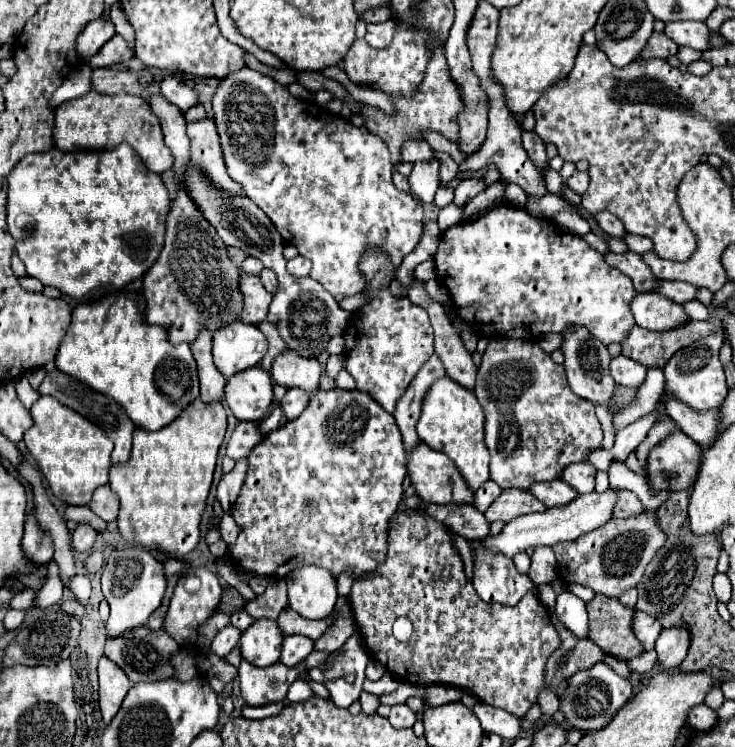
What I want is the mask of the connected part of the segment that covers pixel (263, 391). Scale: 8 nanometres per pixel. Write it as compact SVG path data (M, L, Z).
M259 365L231 375L225 383L225 401L237 419L259 419L273 403L271 375Z

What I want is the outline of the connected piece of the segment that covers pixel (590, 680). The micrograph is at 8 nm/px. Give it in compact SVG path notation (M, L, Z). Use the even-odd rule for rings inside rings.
M599 663L589 671L579 671L571 677L571 687L567 689L565 697L561 699L561 711L565 713L565 719L581 731L597 731L603 729L611 717L631 699L631 683L623 677L619 677L609 665Z

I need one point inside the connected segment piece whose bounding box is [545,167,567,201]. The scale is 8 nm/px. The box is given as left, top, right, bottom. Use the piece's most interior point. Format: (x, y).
(554, 182)

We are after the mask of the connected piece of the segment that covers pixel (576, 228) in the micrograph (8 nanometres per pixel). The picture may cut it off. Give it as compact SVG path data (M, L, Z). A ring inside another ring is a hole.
M561 211L561 213L557 213L557 215L553 217L553 221L555 221L561 229L565 229L565 231L569 231L569 233L573 233L573 235L587 235L587 233L591 231L589 223L587 223L581 215L577 215L577 213Z

